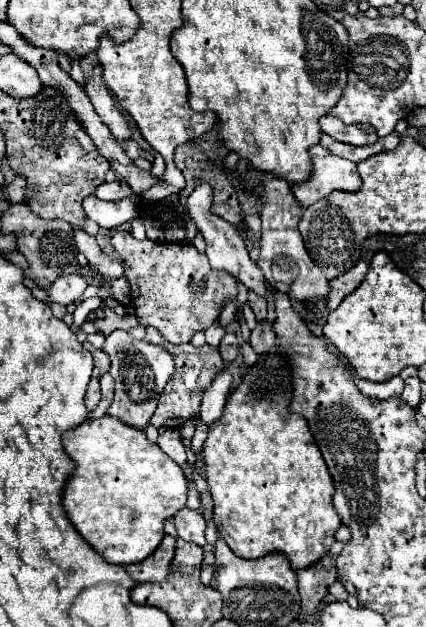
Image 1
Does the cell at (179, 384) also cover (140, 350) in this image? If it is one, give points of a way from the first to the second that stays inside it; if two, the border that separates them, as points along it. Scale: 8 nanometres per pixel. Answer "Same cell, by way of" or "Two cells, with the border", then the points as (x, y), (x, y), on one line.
Two cells, with the border (145, 339), (148, 343), (167, 349), (175, 363), (174, 374), (167, 382), (162, 395), (160, 395), (157, 409), (153, 416), (151, 416), (150, 423)

